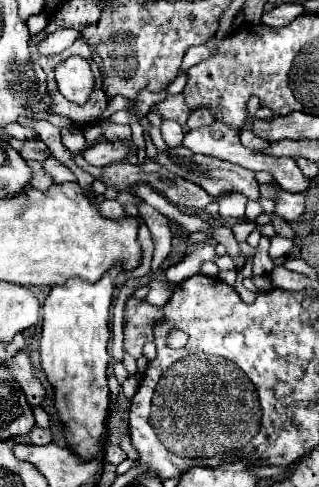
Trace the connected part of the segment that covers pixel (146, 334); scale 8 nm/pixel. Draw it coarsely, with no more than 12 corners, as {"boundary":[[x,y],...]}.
{"boundary":[[145,300],[125,308],[125,352],[141,356],[161,308]]}

